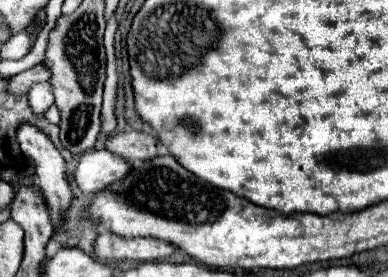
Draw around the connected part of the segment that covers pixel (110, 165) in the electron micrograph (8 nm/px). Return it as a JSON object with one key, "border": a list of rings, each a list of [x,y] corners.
{"border":[[[87,150],[77,160],[73,180],[77,182],[81,192],[89,194],[97,188],[103,188],[105,184],[113,184],[113,180],[121,180],[121,176],[125,176],[127,170],[129,164],[117,160],[117,156],[113,156],[111,152]]]}

